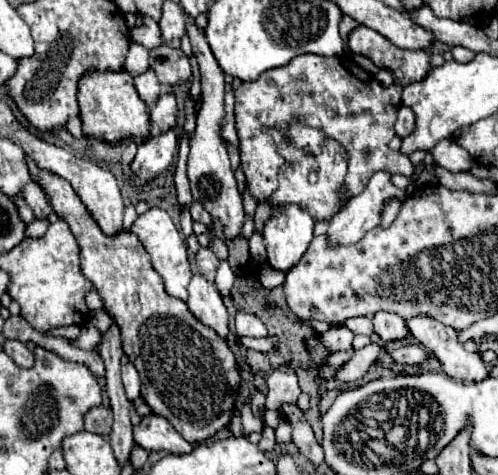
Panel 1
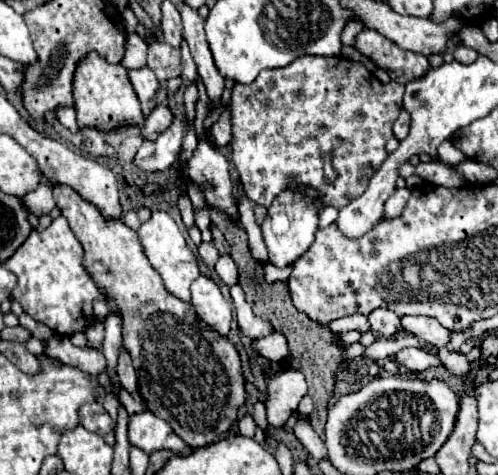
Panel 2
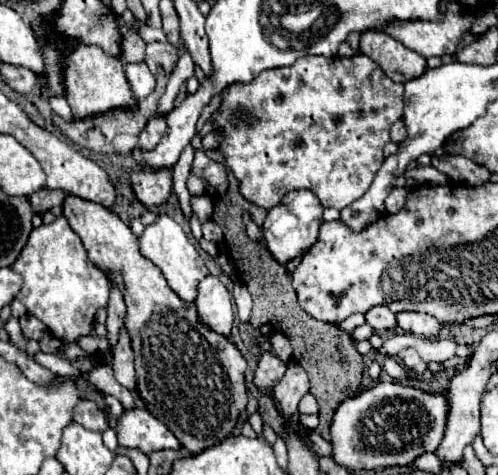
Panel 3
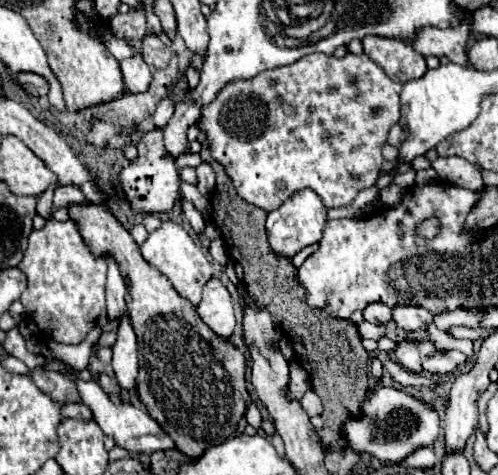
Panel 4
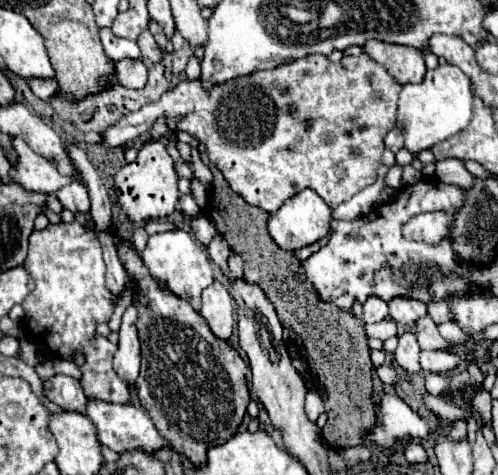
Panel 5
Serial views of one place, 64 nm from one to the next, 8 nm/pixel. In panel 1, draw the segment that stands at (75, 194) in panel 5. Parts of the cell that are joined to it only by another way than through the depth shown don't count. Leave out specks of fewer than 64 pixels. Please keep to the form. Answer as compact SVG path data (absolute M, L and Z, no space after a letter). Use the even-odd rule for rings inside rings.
M30 180L28 184L24 184L22 198L26 200L26 204L30 206L30 210L34 212L36 220L42 220L42 218L48 218L50 216L50 212L52 212L50 202L48 202L44 190L34 180Z

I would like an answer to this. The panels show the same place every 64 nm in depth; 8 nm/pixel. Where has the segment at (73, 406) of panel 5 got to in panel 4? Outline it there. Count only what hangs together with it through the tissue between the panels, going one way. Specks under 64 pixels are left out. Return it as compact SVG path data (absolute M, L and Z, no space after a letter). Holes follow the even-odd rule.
M36 366L28 372L28 376L32 378L32 382L50 398L60 400L60 402L80 402L80 394L74 386L72 380L68 380L66 376L62 376L60 372L52 372L46 370L42 366Z

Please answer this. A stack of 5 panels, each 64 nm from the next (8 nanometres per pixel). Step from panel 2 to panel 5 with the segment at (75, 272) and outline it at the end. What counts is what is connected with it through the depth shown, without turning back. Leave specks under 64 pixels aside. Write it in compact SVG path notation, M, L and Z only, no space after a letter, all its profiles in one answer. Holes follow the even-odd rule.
M74 220L70 224L48 224L48 228L40 232L34 230L30 238L28 256L22 264L34 280L34 290L22 302L28 330L38 330L38 340L42 340L52 352L58 352L60 358L70 360L72 352L84 352L86 364L82 366L80 382L86 396L114 404L130 402L128 386L112 368L112 356L118 346L94 334L96 324L108 322L114 312L112 294L104 284L106 266L98 236Z

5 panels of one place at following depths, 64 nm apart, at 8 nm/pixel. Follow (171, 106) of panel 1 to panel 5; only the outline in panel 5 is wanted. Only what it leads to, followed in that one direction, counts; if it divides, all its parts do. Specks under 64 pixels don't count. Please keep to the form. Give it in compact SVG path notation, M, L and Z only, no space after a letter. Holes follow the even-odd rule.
M150 138L144 142L138 150L138 158L132 164L126 164L116 174L116 194L118 200L128 214L130 220L146 222L154 218L166 218L176 210L176 204L180 200L178 190L178 174L174 170L174 160L166 152L166 140L164 138Z

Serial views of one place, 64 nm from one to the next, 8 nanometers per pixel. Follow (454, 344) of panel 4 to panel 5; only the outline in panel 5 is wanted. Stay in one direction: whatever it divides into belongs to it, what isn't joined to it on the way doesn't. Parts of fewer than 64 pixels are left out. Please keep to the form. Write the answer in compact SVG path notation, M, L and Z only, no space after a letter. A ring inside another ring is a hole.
M424 316L418 320L416 332L418 332L418 344L422 350L438 350L438 348L450 346L450 342L440 336L440 332L430 316Z

